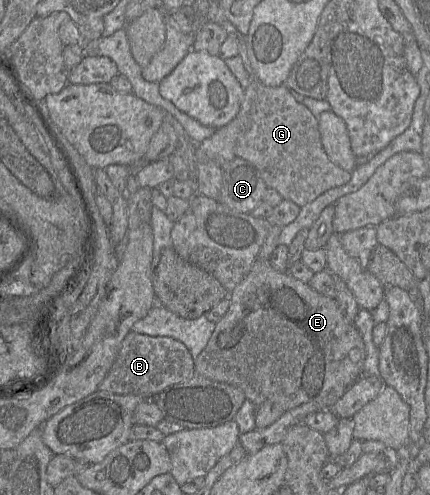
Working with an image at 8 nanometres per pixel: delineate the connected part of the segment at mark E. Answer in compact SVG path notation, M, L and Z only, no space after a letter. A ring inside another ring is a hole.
M256 258L245 278L229 293L230 305L225 315L216 323L205 348L195 359L195 371L213 381L223 382L241 389L246 399L256 407L269 400L280 404L288 411L305 403L319 403L320 409L330 409L344 394L346 389L362 376L365 359L365 345L355 327L341 312L334 298L329 298L312 289L308 283L294 278L289 272L279 272L272 268L269 260Z

